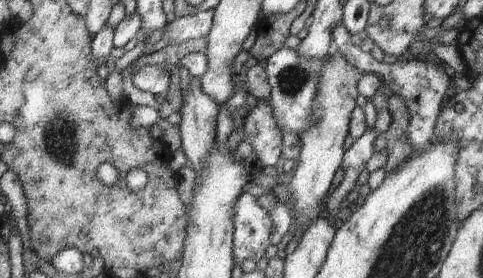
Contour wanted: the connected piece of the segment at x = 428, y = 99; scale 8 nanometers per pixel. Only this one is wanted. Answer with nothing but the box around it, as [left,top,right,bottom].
[332,23,451,153]

